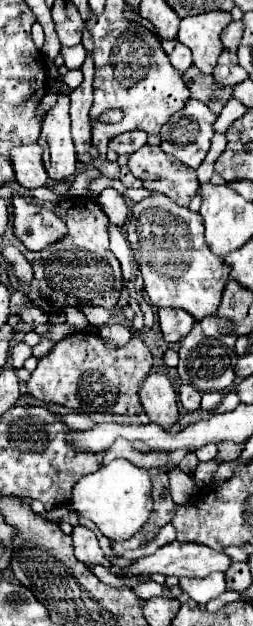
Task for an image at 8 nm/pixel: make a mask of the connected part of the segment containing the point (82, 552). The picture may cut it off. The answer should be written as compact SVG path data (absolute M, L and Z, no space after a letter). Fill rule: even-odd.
M77 526L71 534L73 538L73 548L75 548L75 558L79 562L83 562L87 566L87 570L91 570L91 566L101 564L101 566L111 566L105 556L103 550L97 542L97 536L93 534L93 530L87 530L83 526Z

